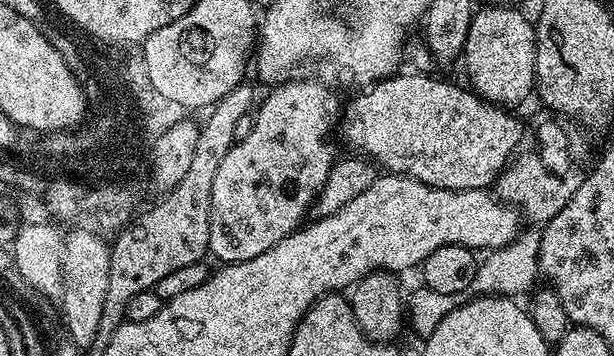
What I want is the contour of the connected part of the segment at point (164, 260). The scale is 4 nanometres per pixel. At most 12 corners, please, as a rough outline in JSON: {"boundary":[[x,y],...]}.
{"boundary":[[249,82],[200,121],[183,180],[116,233],[109,254],[139,282],[206,259],[211,186]]}

